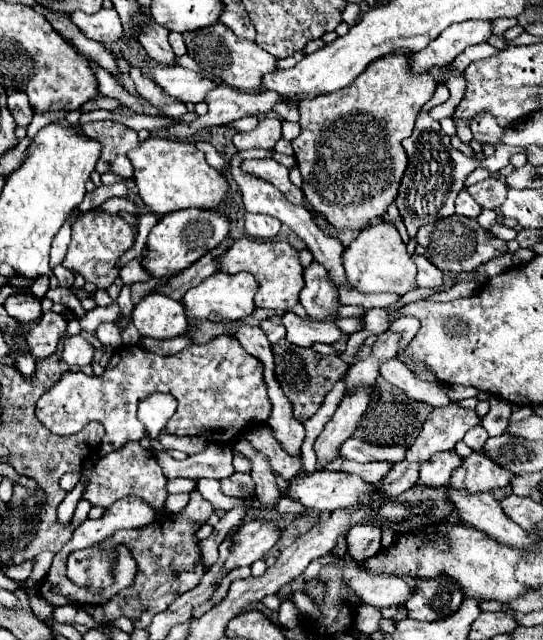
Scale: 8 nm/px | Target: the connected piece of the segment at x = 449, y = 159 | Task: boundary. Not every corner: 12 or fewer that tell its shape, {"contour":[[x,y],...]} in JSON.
{"contour":[[418,116],[396,204],[414,238],[454,214],[480,160]]}

